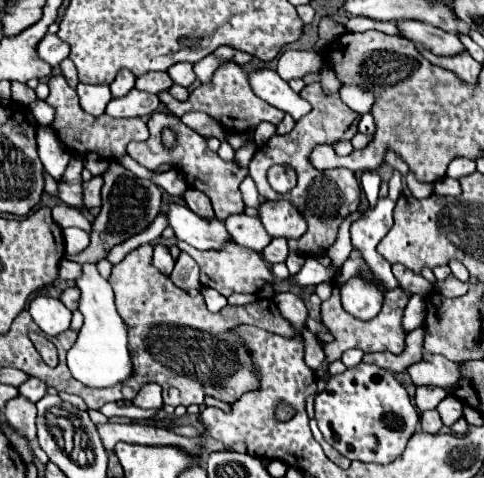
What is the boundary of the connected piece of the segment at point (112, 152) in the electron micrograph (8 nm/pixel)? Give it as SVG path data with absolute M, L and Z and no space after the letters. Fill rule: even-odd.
M51 76L47 84L49 84L51 92L45 102L57 110L53 130L59 136L59 140L67 146L69 154L85 156L89 152L95 152L101 158L119 158L125 154L125 146L129 142L133 142L133 140L143 142L149 138L149 130L147 130L143 118L127 118L125 120L125 118L111 118L107 114L91 116L91 114L83 112L83 108L79 106L77 92L69 88L69 84L67 84L67 80L63 80L63 76Z

